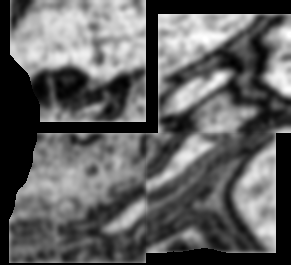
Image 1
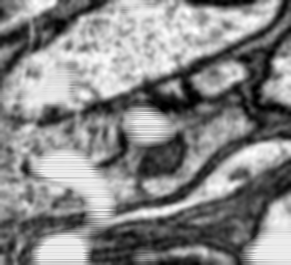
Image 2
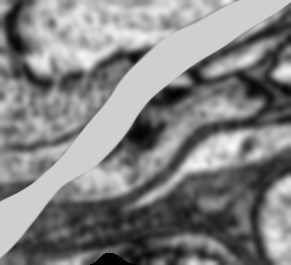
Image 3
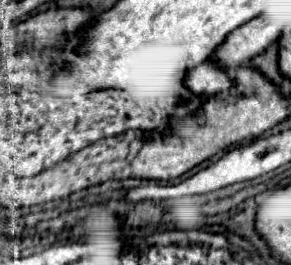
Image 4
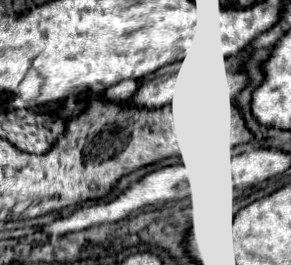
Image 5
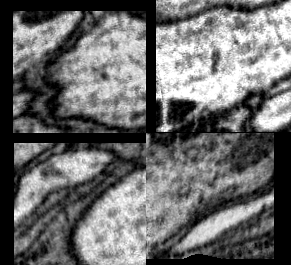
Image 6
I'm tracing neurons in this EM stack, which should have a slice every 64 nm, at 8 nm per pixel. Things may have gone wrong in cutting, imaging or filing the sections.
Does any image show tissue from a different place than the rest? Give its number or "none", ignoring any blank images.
none

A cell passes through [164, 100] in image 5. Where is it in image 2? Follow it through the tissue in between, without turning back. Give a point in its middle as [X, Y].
[219, 77]

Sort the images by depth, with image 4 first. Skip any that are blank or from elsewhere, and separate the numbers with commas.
4, 3, 2, 5, 1, 6

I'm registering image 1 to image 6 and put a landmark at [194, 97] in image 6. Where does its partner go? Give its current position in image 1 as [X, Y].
[79, 70]

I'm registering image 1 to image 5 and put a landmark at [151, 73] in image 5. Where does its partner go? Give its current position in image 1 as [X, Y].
[211, 60]

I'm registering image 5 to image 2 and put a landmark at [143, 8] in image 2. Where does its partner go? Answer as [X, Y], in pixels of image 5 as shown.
[137, 2]

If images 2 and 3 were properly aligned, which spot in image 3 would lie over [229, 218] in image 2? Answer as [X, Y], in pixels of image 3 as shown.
[216, 205]

